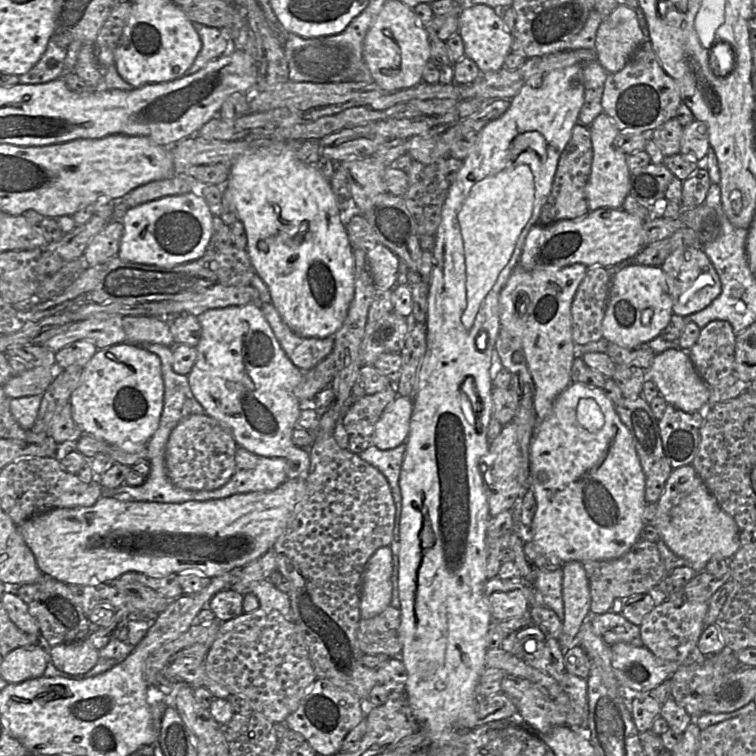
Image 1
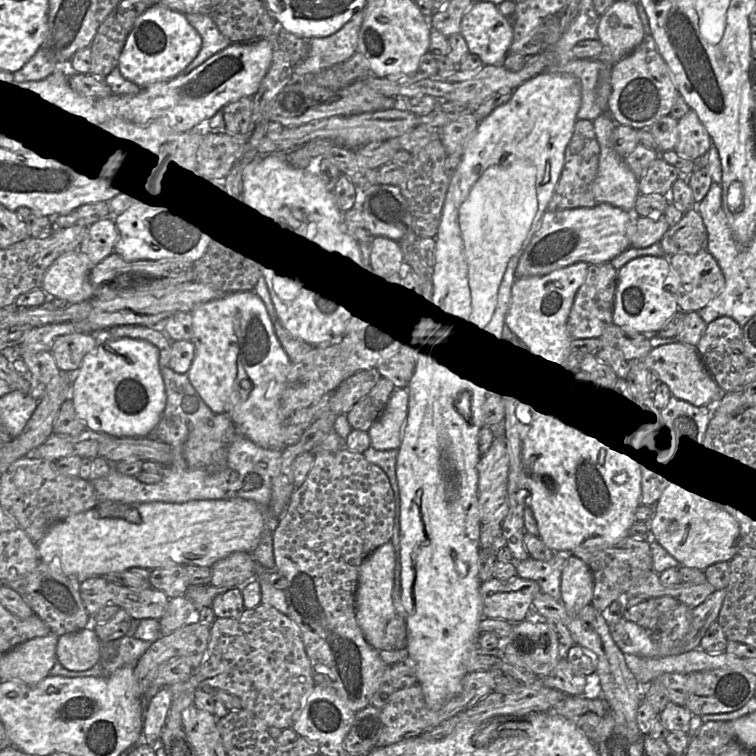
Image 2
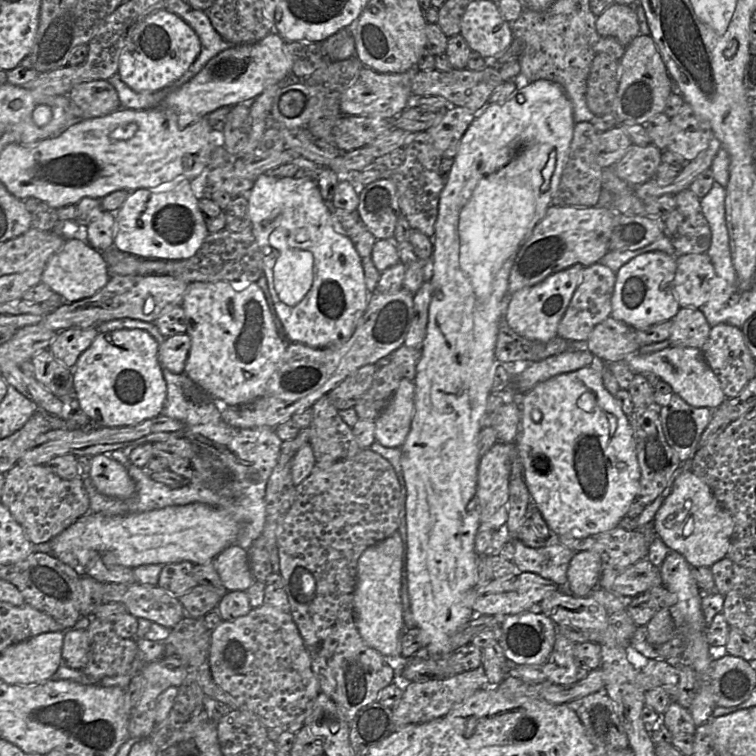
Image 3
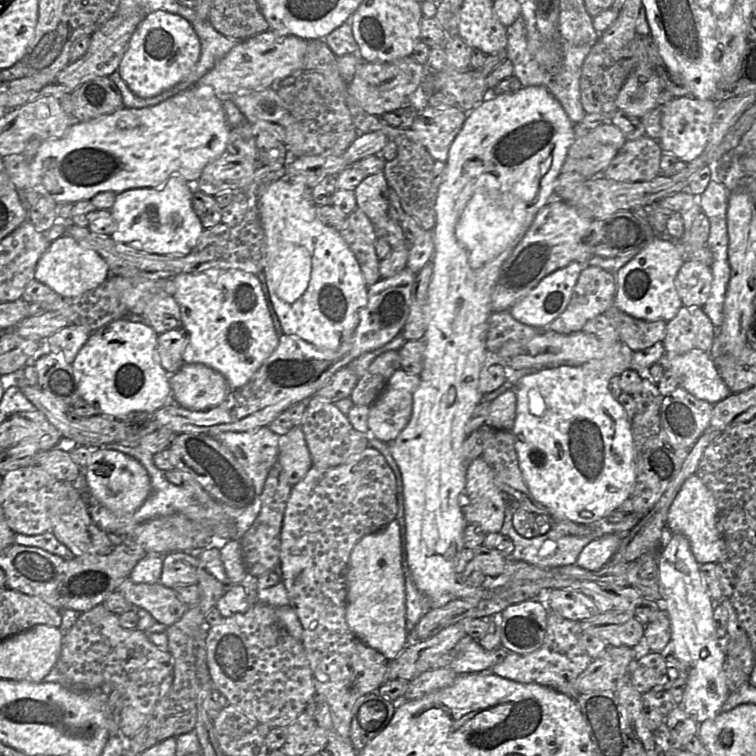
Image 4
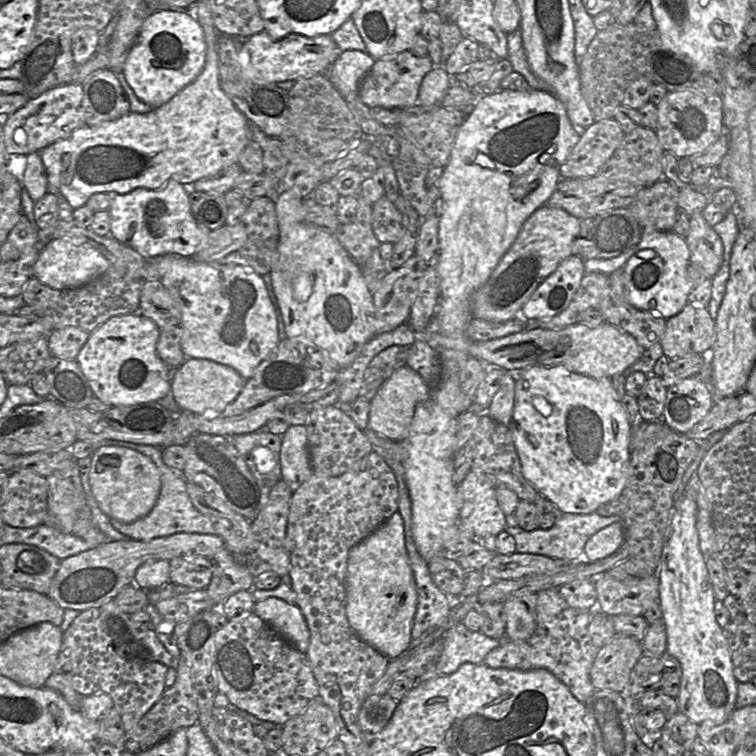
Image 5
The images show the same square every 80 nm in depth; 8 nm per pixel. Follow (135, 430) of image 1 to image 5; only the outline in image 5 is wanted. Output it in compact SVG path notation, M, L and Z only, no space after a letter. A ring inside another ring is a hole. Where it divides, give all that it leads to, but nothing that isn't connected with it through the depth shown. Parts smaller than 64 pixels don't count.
M113 316L93 331L76 357L94 396L110 406L130 406L158 401L171 393L170 368L157 353L160 329L143 316Z

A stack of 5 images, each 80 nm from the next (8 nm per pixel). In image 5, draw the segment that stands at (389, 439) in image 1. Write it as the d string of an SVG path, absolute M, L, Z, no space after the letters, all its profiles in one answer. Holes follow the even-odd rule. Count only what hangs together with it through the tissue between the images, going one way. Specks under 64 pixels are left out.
M409 366L396 369L380 386L375 396L369 401L370 411L368 428L377 435L390 440L403 441L413 420L416 405L430 397L431 389Z

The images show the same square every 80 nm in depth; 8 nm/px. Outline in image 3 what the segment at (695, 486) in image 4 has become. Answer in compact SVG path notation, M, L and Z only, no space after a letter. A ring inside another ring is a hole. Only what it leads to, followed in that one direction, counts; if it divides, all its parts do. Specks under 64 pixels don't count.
M692 470L676 476L671 486L671 492L654 516L654 532L670 551L680 553L691 567L711 567L727 555L734 532L733 518Z

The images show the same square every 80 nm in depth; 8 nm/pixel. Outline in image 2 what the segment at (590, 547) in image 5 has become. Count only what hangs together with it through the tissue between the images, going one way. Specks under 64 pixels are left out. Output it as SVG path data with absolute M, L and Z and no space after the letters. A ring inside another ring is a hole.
M570 555L563 566L561 575L561 601L568 613L578 613L591 603L594 580L587 564Z

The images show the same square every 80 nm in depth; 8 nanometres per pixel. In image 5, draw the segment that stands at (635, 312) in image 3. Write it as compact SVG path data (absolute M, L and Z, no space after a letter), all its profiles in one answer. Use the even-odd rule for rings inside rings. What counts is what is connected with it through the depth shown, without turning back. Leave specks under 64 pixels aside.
M644 227L637 252L623 267L627 301L639 310L651 311L665 319L677 315L689 302L690 252L685 238L673 230L658 231Z

